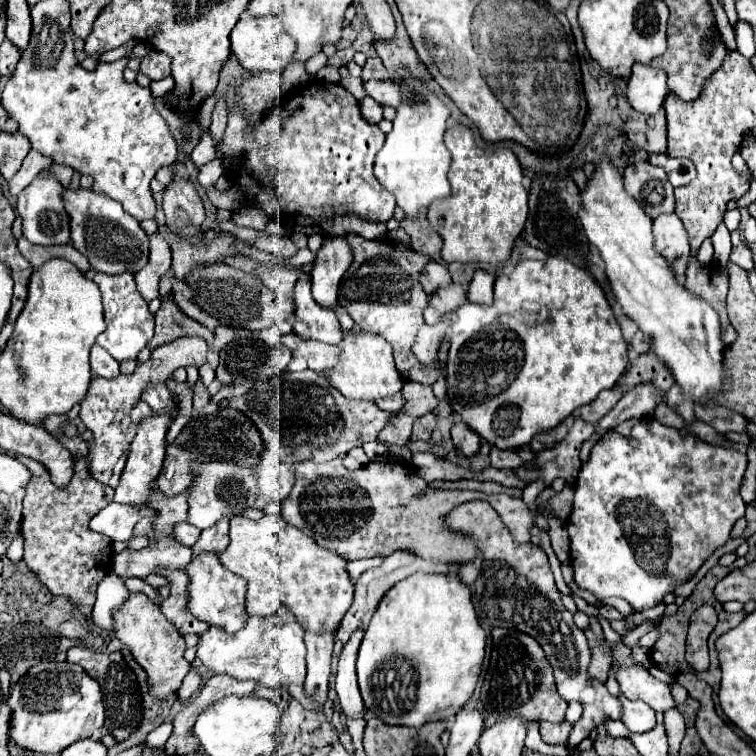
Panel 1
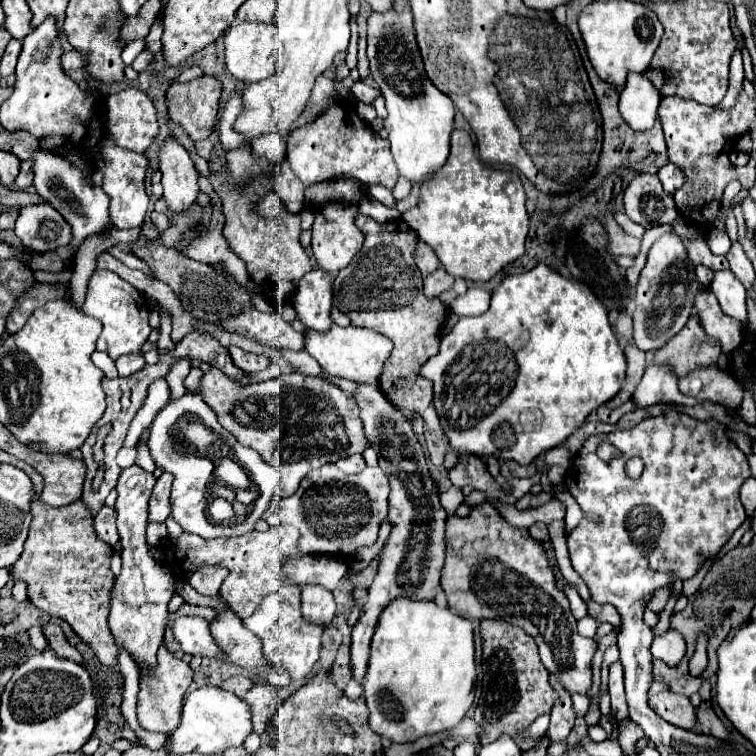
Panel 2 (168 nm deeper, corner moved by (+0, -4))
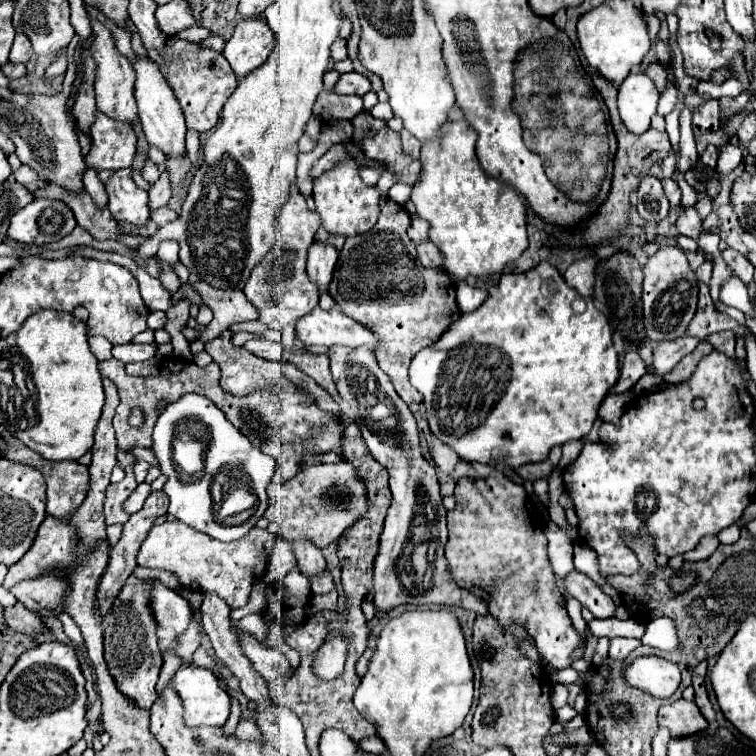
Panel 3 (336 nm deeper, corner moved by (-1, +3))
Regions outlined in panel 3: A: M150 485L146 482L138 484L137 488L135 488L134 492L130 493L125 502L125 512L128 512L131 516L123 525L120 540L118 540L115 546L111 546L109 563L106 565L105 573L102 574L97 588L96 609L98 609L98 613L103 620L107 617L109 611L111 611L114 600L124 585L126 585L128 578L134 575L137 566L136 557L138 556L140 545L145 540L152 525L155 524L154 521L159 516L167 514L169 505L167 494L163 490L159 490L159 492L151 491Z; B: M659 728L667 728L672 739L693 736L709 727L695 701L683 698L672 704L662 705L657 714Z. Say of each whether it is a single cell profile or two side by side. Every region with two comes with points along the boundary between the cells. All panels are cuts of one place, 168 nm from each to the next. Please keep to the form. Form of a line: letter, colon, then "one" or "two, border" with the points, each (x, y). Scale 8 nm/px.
A: two, border (151, 491), (145, 499), (143, 506), (131, 515)
B: one

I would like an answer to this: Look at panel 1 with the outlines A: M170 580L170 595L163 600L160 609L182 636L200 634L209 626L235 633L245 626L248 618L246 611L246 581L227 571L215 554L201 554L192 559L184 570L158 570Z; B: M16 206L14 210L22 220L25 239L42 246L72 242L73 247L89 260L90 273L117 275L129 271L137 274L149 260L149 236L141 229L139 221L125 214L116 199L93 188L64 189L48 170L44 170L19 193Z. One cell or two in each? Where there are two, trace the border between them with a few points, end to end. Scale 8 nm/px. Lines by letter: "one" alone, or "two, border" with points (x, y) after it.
A: two, border (184, 569), (184, 573), (189, 580), (186, 594), (188, 609), (195, 617), (210, 625)
B: two, border (64, 189), (61, 192), (61, 204), (69, 217), (69, 235), (72, 241)

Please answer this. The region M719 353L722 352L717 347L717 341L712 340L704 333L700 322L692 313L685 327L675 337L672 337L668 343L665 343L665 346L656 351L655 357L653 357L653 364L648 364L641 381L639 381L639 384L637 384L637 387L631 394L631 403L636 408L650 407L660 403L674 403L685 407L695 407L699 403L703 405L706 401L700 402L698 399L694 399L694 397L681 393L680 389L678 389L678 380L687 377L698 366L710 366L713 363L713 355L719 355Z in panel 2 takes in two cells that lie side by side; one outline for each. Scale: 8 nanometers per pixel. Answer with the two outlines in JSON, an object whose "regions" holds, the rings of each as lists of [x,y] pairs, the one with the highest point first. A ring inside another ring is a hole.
{"regions":[[[[692,313],[685,327],[656,351],[652,363],[671,366],[680,380],[698,366],[710,366],[713,363],[713,355],[719,353],[722,352],[717,347],[717,341],[704,333],[700,322]]],[[[648,364],[630,400],[636,408],[650,407],[660,403],[695,407],[699,403],[703,405],[706,402],[700,402],[694,397],[681,393],[674,369],[665,364]]]]}

